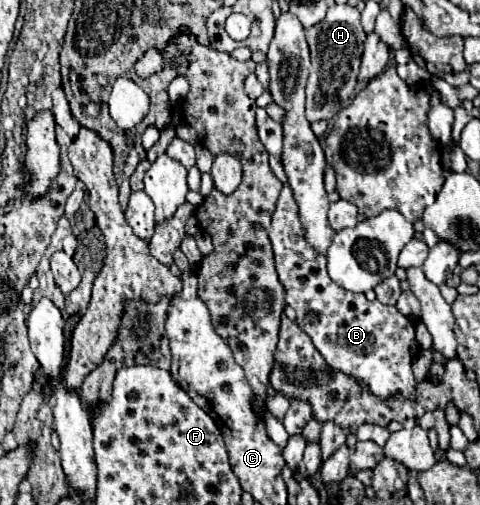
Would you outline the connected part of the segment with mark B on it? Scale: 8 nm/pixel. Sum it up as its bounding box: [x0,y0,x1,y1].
[256,107,420,401]

